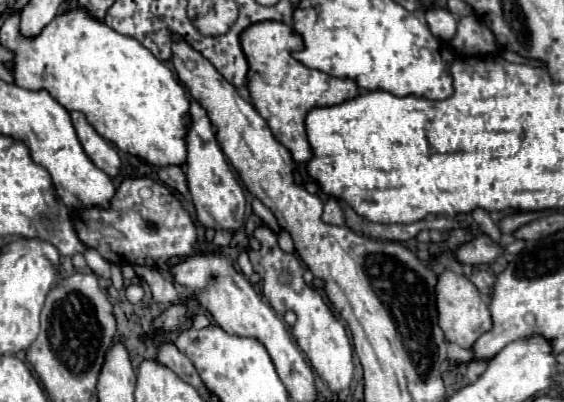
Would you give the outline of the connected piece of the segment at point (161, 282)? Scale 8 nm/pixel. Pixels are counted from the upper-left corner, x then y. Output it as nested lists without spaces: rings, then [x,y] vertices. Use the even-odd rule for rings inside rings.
[[[133,265],[137,277],[143,277],[153,293],[153,303],[173,303],[179,299],[175,283],[165,279],[157,269],[153,267],[143,267],[143,265]]]

